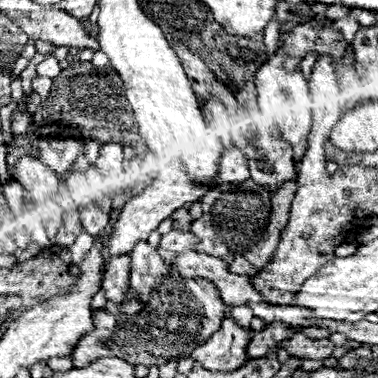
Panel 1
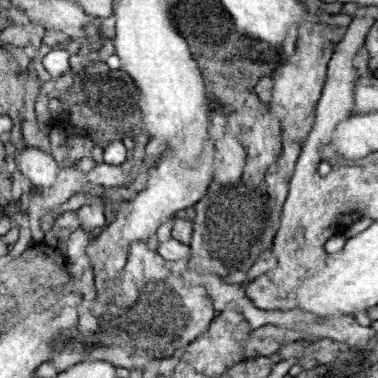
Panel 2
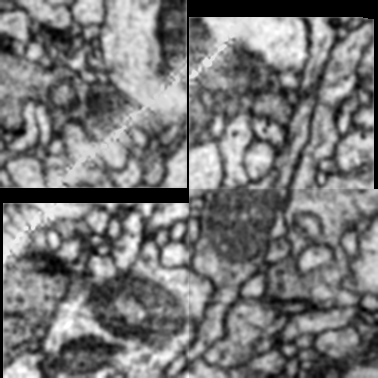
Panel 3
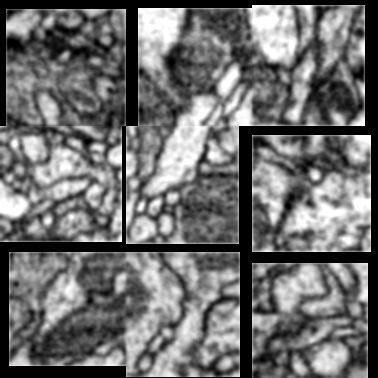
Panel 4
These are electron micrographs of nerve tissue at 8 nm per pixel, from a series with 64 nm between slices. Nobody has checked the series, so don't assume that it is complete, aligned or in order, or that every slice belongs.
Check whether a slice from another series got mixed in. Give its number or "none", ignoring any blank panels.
none

